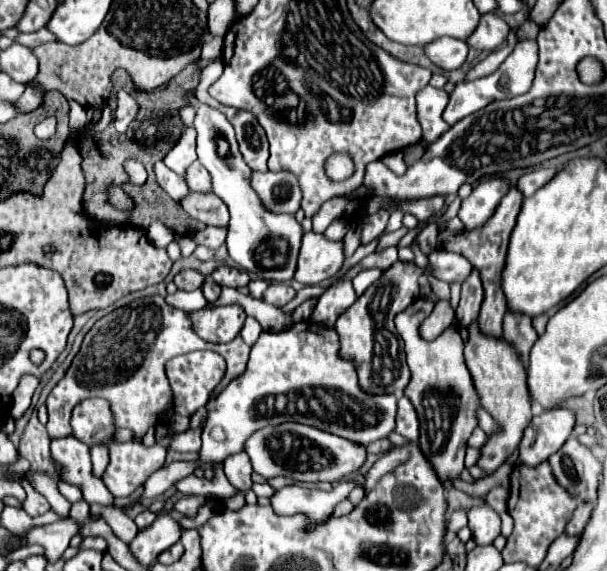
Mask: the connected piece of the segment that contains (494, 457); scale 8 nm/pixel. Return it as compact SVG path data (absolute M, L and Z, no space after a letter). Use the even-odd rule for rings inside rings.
M477 320L467 326L467 332L469 332L469 338L465 342L465 362L471 372L473 384L481 396L481 406L489 414L493 414L493 418L497 418L497 422L501 424L501 434L495 434L489 438L489 442L481 448L481 458L477 464L485 472L491 474L505 462L507 456L513 454L513 450L517 450L517 446L523 438L523 430L527 428L527 424L533 418L531 396L527 390L527 374L525 374L523 362L521 362L515 346L511 342L507 342L503 336L493 338L489 334L483 334L479 330Z

